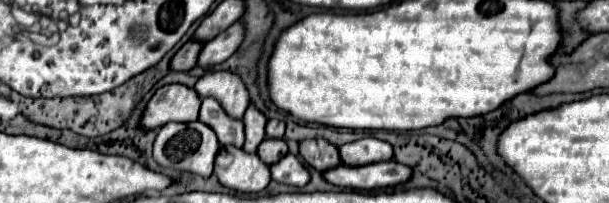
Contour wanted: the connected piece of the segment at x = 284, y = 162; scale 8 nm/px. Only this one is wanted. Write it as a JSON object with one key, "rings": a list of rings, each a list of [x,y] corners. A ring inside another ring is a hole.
{"rings":[[[285,155],[281,161],[271,165],[271,177],[277,183],[285,183],[285,185],[295,185],[295,187],[303,187],[309,183],[309,173],[307,169],[299,163],[299,159],[295,155]]]}

